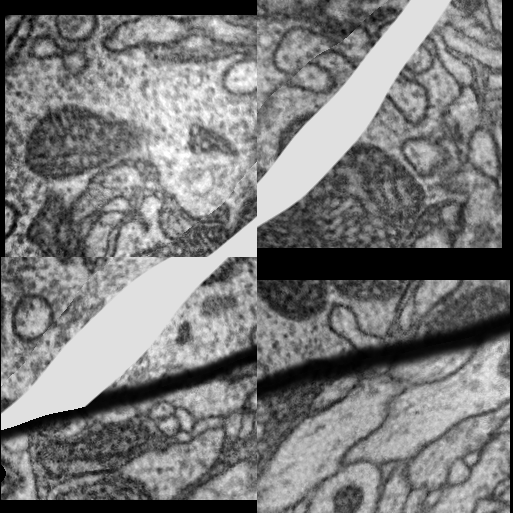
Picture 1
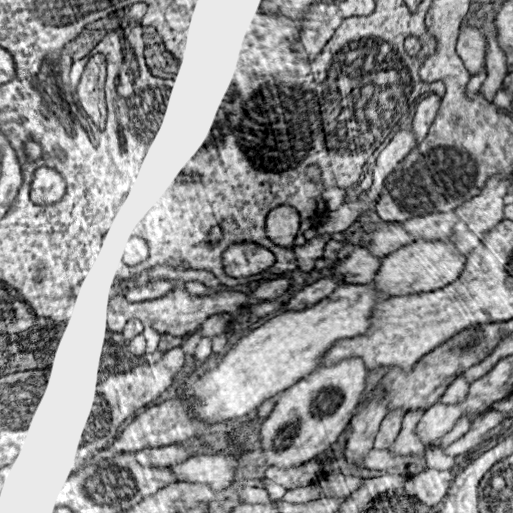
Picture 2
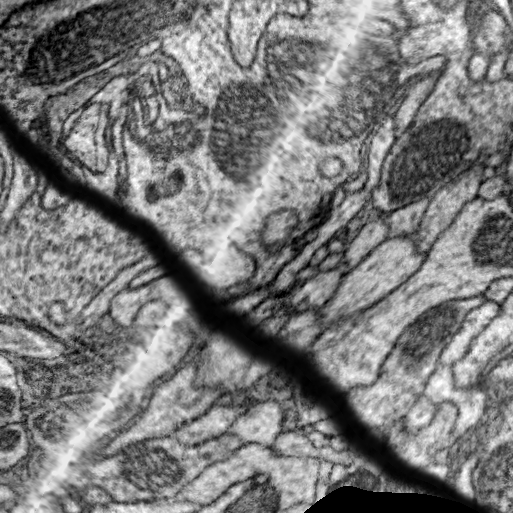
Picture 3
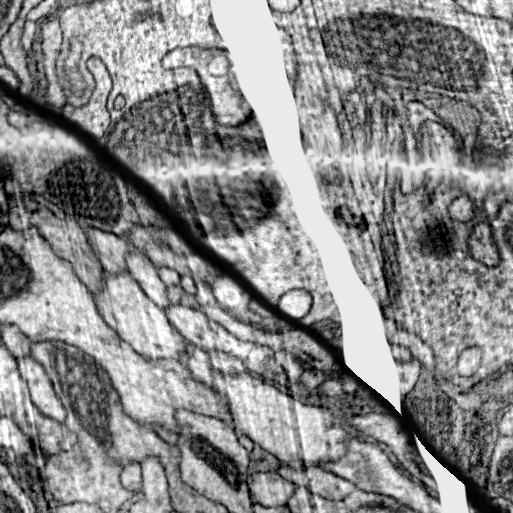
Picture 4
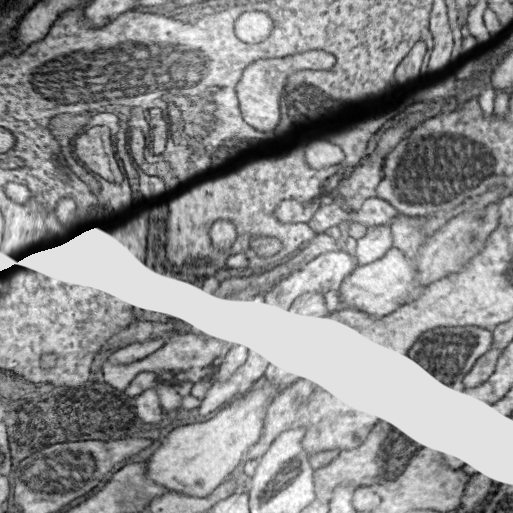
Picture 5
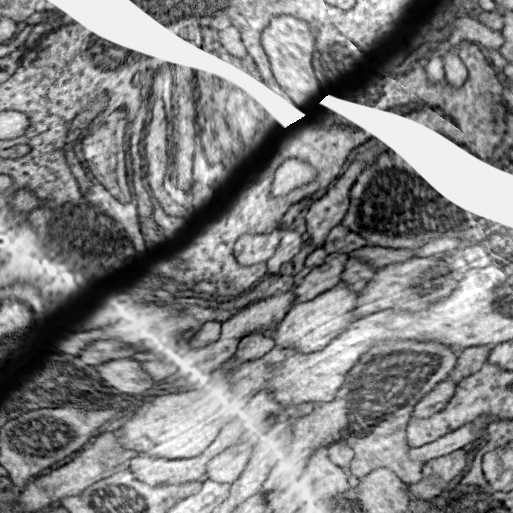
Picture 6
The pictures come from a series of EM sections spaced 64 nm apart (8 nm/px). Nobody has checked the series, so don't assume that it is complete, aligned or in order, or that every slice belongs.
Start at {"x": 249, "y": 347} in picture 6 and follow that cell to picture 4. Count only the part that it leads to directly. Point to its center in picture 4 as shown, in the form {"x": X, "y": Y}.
{"x": 228, "y": 365}

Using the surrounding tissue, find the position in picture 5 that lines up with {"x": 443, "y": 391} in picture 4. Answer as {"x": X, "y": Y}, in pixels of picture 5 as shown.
{"x": 69, "y": 383}

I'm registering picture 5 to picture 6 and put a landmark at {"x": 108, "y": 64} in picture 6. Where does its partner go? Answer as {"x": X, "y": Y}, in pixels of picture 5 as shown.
{"x": 63, "y": 98}

